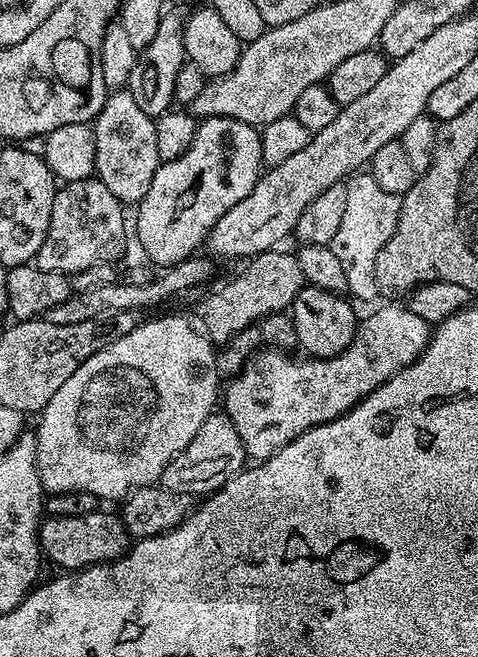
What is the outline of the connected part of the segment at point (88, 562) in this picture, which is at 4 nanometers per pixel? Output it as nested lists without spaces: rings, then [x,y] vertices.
[[[107,510],[82,514],[81,516],[48,516],[41,523],[38,539],[41,553],[47,559],[49,556],[60,567],[57,568],[60,570],[79,570],[81,568],[89,568],[95,564],[104,564],[108,560],[117,560],[130,547],[130,537],[124,528],[124,521],[120,519],[119,515],[112,513],[111,516]]]

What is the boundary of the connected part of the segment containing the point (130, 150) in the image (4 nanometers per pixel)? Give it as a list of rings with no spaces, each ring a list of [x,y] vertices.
[[[116,90],[109,95],[91,125],[96,143],[95,179],[101,180],[125,206],[139,205],[154,182],[154,174],[160,169],[161,159],[158,154],[156,139],[156,121],[138,107],[138,102],[126,90]]]

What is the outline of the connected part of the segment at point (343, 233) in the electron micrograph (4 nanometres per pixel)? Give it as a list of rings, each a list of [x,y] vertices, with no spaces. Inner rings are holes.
[[[370,174],[353,175],[347,181],[347,186],[342,226],[338,226],[338,234],[334,234],[330,247],[342,262],[348,283],[347,291],[357,301],[377,299],[374,262],[378,258],[378,250],[382,250],[382,246],[386,246],[386,242],[390,242],[396,232],[401,197],[382,190],[382,186],[378,186],[378,182]]]

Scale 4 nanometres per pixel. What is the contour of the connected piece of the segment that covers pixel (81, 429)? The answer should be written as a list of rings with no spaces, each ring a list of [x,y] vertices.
[[[184,316],[145,319],[113,344],[88,358],[67,378],[49,404],[39,413],[36,436],[36,465],[45,493],[89,492],[101,501],[123,501],[138,488],[153,487],[162,470],[198,434],[202,422],[213,415],[222,392],[222,377],[216,369],[217,349],[195,323]]]

